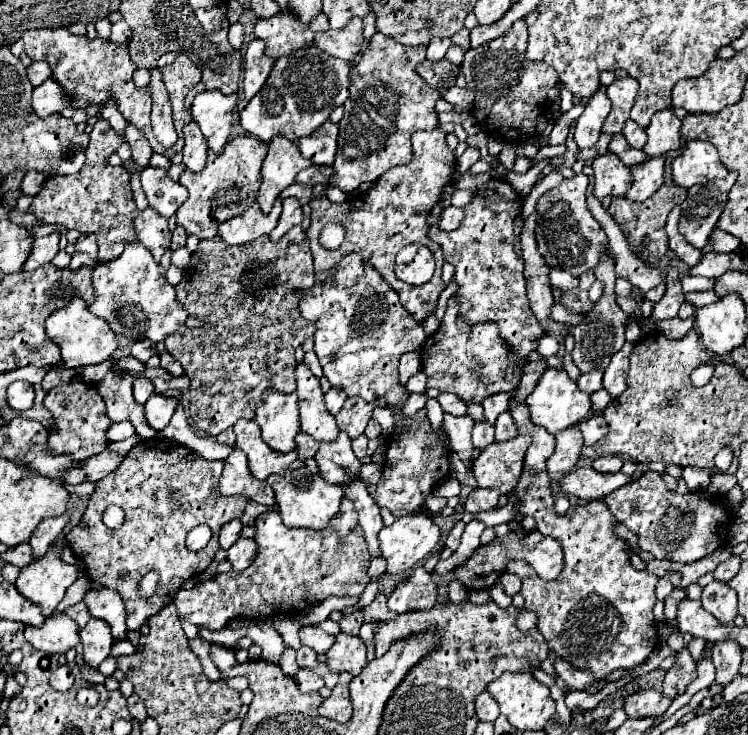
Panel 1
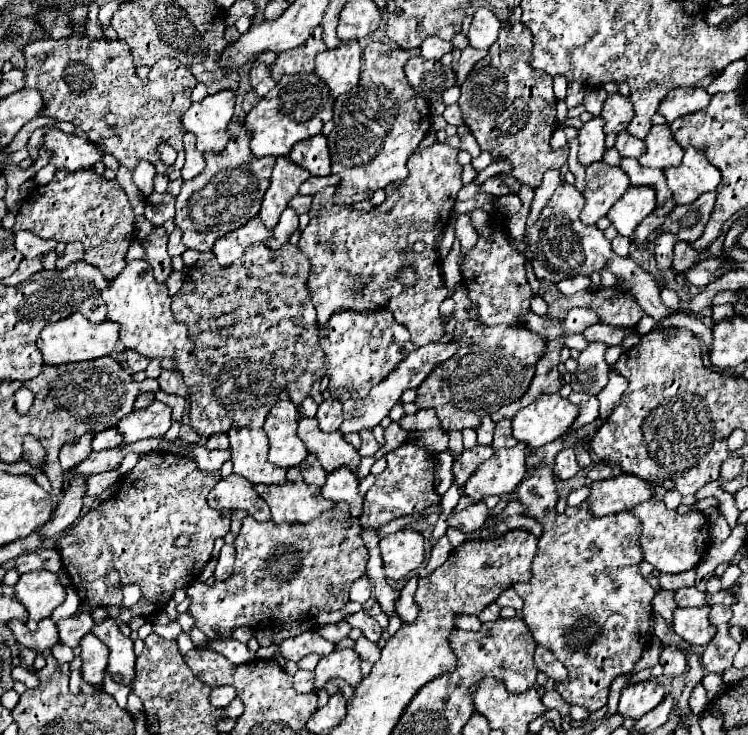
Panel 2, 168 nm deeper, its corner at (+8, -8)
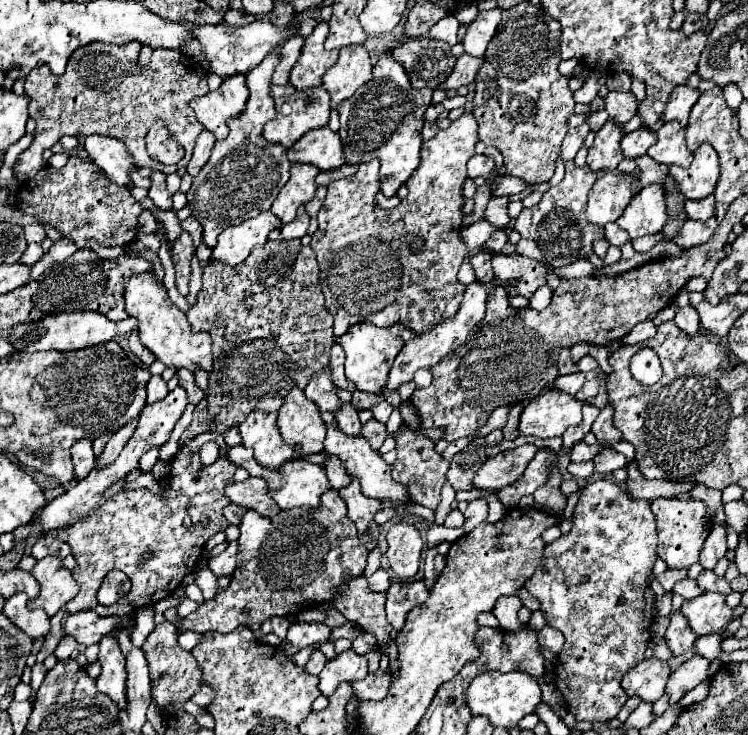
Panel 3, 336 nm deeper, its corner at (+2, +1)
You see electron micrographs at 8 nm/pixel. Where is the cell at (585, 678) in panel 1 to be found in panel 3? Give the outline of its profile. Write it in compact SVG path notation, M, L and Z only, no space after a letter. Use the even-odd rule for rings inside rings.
M542 627L538 631L538 643L540 643L540 647L550 649L554 655L558 655L564 647L564 637L562 637L562 633L558 633L552 627Z

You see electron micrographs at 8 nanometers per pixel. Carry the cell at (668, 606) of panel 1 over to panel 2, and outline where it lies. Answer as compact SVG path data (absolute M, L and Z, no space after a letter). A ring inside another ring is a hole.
M694 586L692 588L682 588L676 592L676 604L678 606L706 606L706 592L698 592Z

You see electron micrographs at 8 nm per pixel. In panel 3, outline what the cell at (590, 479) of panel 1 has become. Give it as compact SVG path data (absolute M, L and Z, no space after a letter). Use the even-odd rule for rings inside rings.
M630 461L626 465L626 471L628 471L628 479L624 481L626 495L634 501L638 501L638 499L654 501L658 497L676 497L680 493L690 491L696 485L696 483L672 483L672 481L662 481L662 479L650 481L650 479L642 477L636 461Z

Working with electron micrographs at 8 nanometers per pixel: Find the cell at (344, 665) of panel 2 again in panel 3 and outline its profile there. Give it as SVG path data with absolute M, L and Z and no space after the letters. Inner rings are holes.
M348 649L348 651L342 651L338 653L336 657L332 657L326 667L322 669L322 673L318 675L320 683L318 683L318 689L322 691L322 695L330 697L338 683L342 681L354 681L354 679L362 679L368 675L368 663L366 663L366 657L354 653L354 649Z

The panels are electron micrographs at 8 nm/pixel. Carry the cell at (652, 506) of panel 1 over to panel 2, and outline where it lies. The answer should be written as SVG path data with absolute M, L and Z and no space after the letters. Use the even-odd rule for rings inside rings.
M656 498L634 506L630 512L642 520L644 530L642 530L640 546L644 550L646 562L650 562L662 574L680 574L680 572L696 568L696 564L704 556L706 540L708 540L708 528L710 528L708 518L702 512L678 514L676 510L666 508L664 502L656 500Z

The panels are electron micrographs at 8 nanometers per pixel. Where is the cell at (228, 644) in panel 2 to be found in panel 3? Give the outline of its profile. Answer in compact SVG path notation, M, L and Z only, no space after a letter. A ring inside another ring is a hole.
M184 631L184 633L180 633L180 637L178 637L178 645L182 645L182 649L190 651L194 645L198 645L198 641L202 641L202 637L204 637L204 635L200 635L200 633L196 633L196 631Z

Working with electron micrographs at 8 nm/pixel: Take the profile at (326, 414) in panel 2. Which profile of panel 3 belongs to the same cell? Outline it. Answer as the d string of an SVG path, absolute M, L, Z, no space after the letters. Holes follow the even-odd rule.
M342 401L340 407L338 407L338 411L334 413L334 417L336 417L338 427L342 427L342 431L346 435L360 435L360 427L362 425L358 421L358 411L356 411L356 407L352 403Z

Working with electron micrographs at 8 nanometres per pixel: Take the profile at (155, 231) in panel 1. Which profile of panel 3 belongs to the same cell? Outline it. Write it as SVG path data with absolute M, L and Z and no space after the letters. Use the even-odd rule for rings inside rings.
M182 231L172 241L172 261L176 269L176 287L186 297L188 295L188 279L190 279L190 257L194 255L194 245L190 241L190 235Z

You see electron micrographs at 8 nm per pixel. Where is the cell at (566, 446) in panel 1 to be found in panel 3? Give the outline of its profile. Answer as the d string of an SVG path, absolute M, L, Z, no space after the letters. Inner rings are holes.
M580 441L580 443L576 443L576 445L572 447L572 451L570 451L570 459L572 459L574 463L590 461L598 451L600 451L600 447L598 447L598 445L588 445L588 443Z

